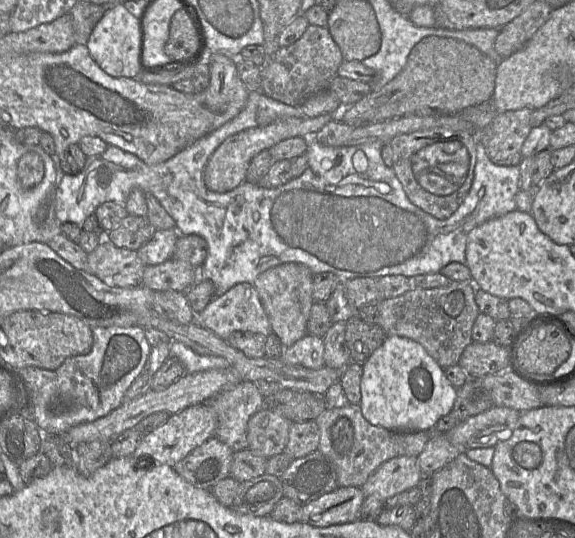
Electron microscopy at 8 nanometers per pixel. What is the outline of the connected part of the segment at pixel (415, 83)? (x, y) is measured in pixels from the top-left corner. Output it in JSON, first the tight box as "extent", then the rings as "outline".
{"extent":[340,36,498,128],"outline":[[[431,36],[411,50],[402,71],[382,88],[372,90],[351,106],[344,107],[340,119],[353,128],[381,123],[404,115],[419,114],[423,107],[458,115],[467,108],[492,99],[498,64],[475,46],[453,39]]]}

